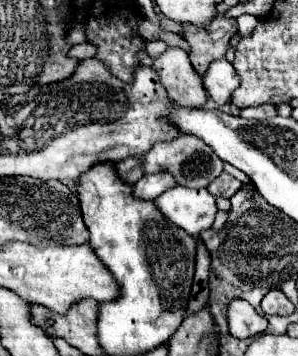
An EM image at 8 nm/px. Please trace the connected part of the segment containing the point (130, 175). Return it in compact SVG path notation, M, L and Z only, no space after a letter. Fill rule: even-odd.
M142 156L120 160L116 164L116 168L118 168L120 178L124 178L128 184L136 184L136 180L140 180L144 176L144 172L142 172Z

